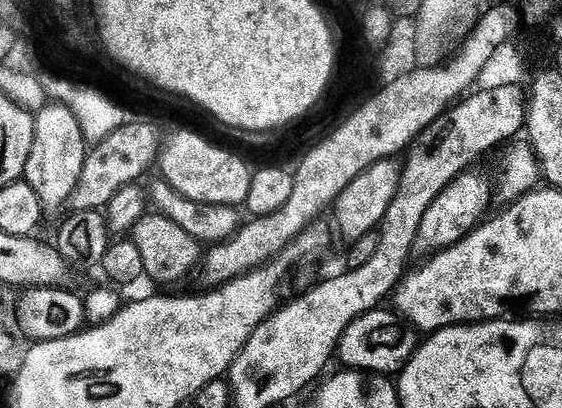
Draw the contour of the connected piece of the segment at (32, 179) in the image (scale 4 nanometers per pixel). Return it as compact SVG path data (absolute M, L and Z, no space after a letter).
M46 104L36 111L33 119L33 143L31 156L27 160L24 181L35 188L35 196L45 205L46 211L53 212L68 203L71 192L83 173L87 141L81 120L77 118L72 105L52 106Z

